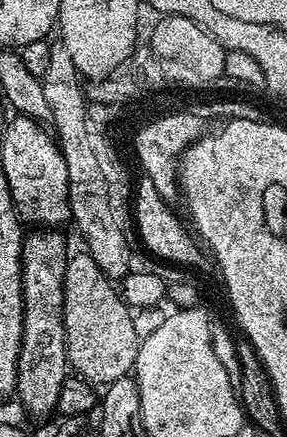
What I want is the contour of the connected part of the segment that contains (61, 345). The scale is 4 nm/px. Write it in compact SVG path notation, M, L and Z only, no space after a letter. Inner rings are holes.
M38 228L30 233L22 239L22 348L16 398L32 417L46 418L57 411L60 388L68 377L62 287L68 249L57 229Z

